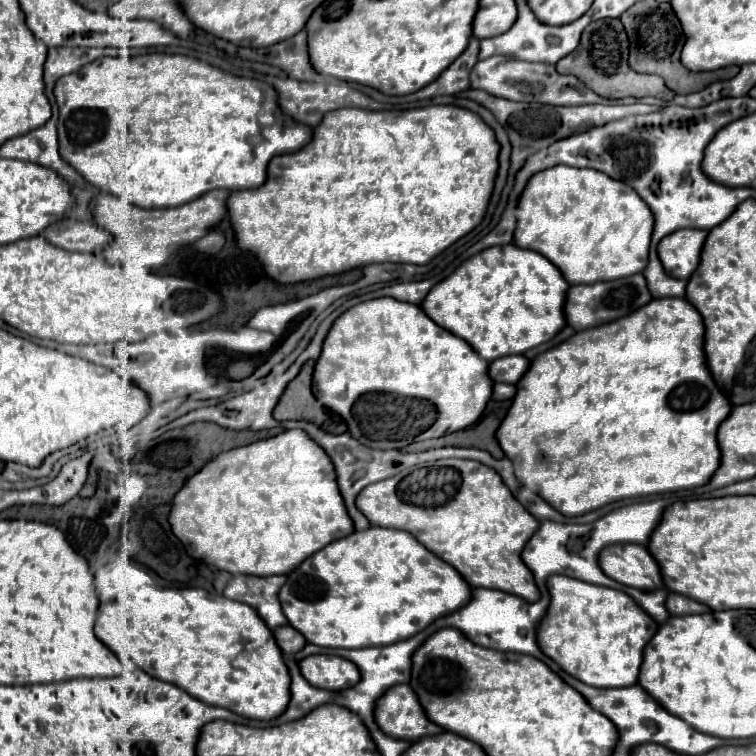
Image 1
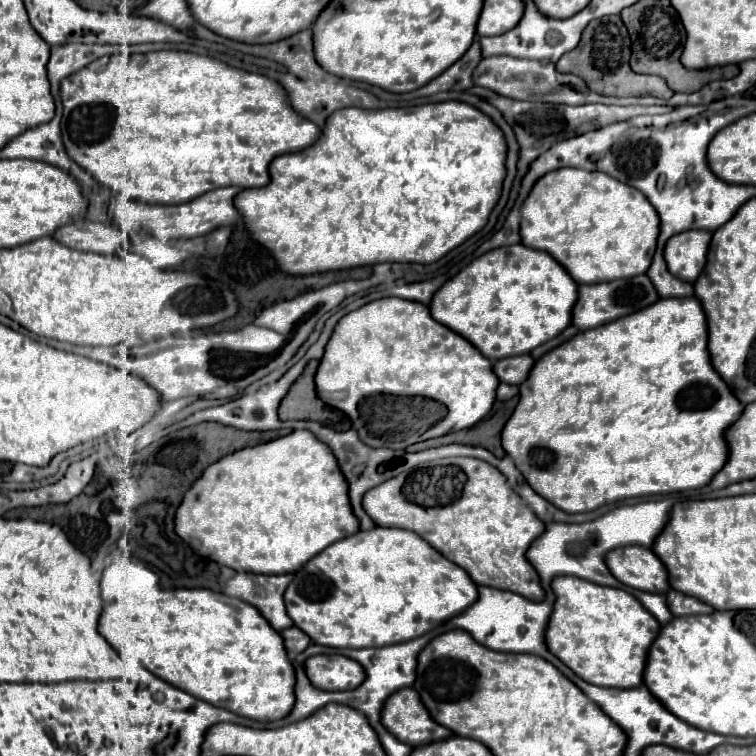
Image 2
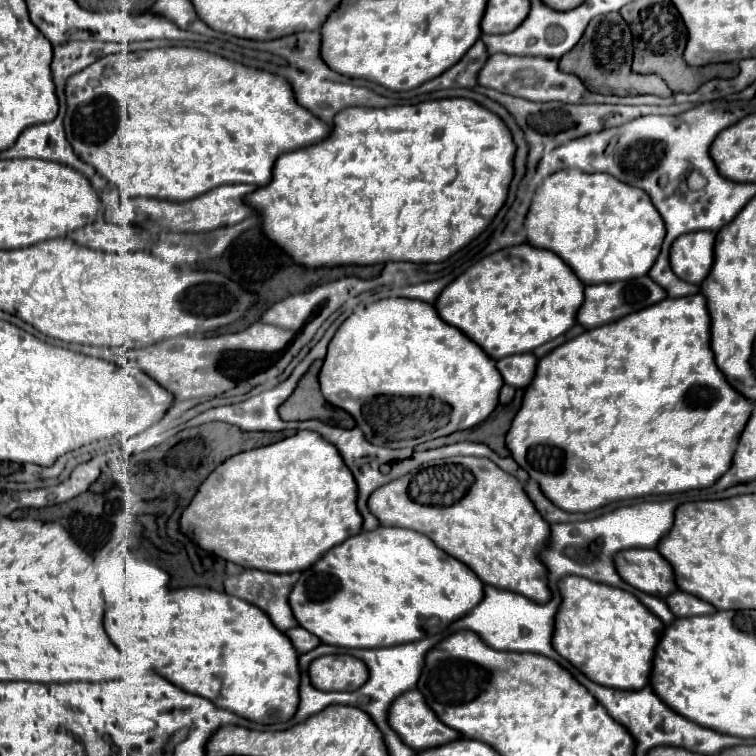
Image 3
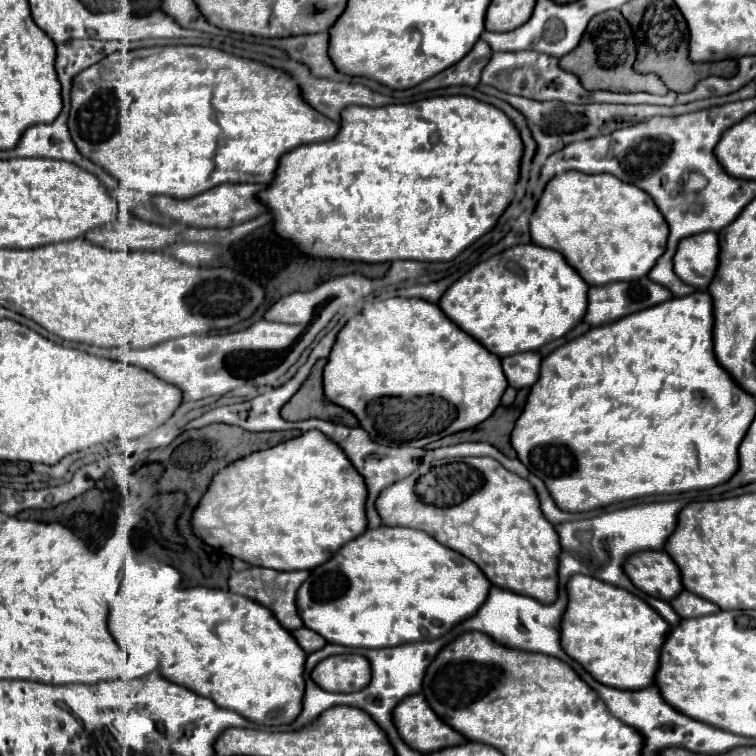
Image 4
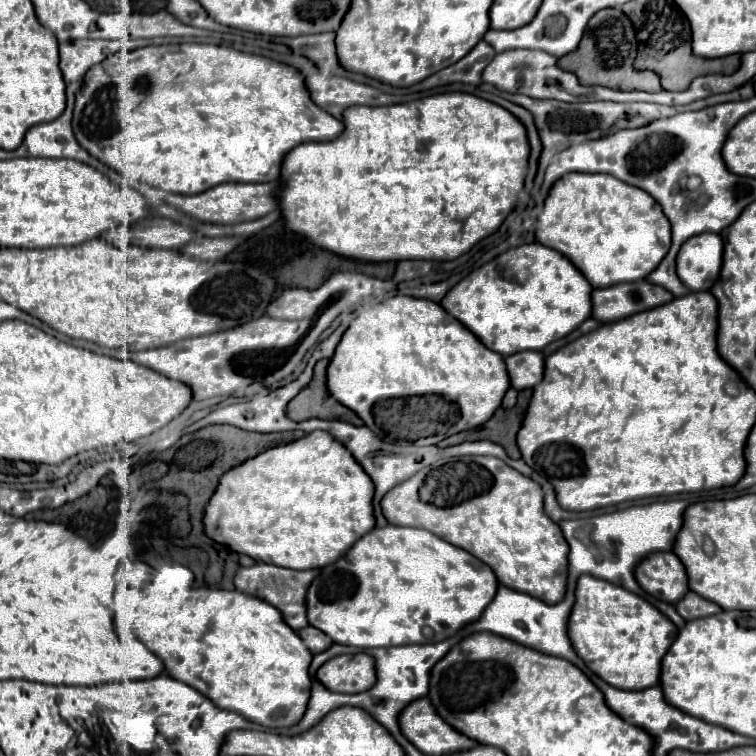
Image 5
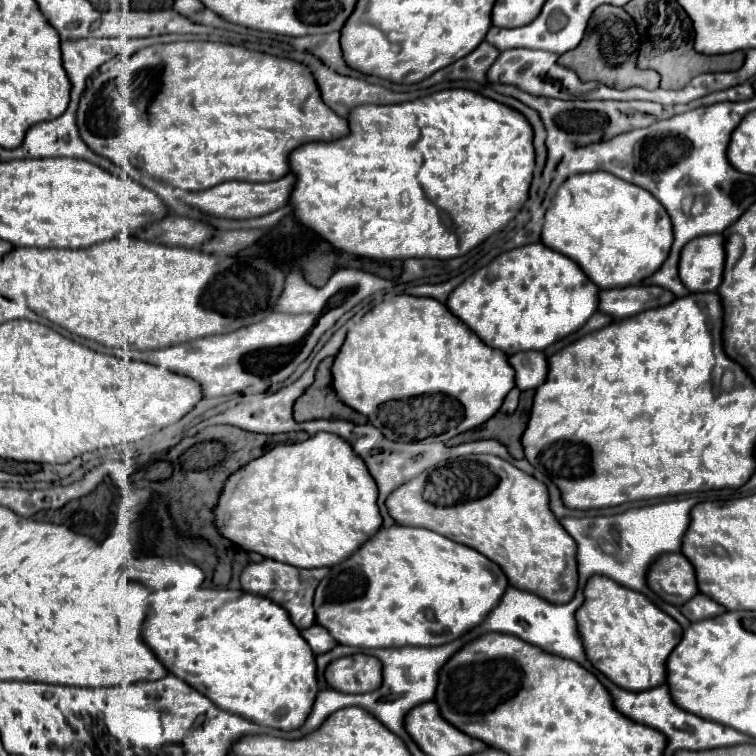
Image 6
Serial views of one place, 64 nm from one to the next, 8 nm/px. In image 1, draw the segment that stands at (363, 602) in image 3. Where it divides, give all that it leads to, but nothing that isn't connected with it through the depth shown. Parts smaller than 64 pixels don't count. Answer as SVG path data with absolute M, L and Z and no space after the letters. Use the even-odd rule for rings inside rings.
M370 526L368 530L362 532L352 532L340 540L330 542L326 548L318 550L314 556L306 558L298 568L294 568L288 576L284 586L278 592L280 598L280 606L284 616L288 618L290 626L296 628L306 642L316 644L316 646L324 646L324 648L366 648L366 646L382 646L382 644L394 644L398 640L406 640L408 636L414 636L418 632L422 632L428 624L432 624L438 616L446 616L454 610L460 610L468 600L470 600L470 586L466 584L466 580L462 580L462 576L458 576L458 572L446 564L444 560L440 560L438 556L434 556L430 550L426 550L414 536L408 536L404 530L394 530L394 528L380 528L380 526Z

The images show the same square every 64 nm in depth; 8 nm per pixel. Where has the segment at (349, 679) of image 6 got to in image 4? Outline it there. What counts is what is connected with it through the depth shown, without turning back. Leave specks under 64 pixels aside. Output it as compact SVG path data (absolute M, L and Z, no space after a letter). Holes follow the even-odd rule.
M360 654L328 656L312 670L312 680L328 692L356 692L370 682L370 664Z

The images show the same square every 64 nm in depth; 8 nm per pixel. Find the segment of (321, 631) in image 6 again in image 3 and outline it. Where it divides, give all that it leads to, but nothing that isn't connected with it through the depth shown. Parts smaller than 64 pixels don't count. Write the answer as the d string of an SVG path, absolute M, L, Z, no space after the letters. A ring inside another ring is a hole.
M300 626L298 628L290 628L290 632L286 632L286 636L290 638L290 642L296 648L296 652L300 650L300 654L304 654L304 652L308 652L308 650L312 650L312 648L316 648L320 644L320 640L316 636L312 636L310 632L306 632Z

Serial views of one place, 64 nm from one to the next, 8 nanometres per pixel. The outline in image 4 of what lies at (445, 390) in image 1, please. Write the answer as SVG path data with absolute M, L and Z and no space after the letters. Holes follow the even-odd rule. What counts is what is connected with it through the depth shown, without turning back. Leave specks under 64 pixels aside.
M388 298L356 314L338 332L338 340L324 366L324 396L350 410L378 444L404 444L420 438L434 442L442 436L474 428L496 410L506 388L508 382L500 368L500 358L486 352L478 340L446 318L438 304L420 298Z

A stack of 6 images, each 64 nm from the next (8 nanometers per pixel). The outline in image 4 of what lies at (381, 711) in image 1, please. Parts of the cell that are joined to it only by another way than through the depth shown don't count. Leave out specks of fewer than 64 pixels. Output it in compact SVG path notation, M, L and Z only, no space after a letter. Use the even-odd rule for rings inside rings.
M414 694L398 702L394 708L394 726L402 740L420 754L430 754L466 742L462 734L452 730L434 714L422 694Z

